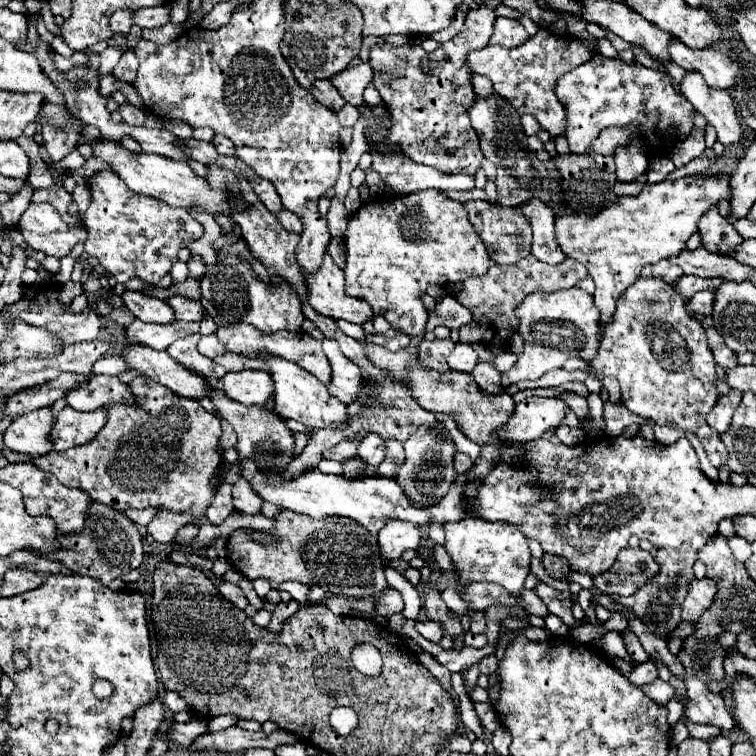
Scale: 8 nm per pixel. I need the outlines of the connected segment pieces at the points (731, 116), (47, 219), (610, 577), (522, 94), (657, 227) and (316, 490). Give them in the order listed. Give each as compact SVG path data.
M688 71L680 83L682 95L700 111L700 115L714 125L718 131L718 141L722 145L734 145L744 139L744 129L740 125L734 99L728 91L710 89L704 77L696 71Z
M30 203L20 217L18 229L32 249L44 251L56 259L62 259L76 243L84 243L88 239L84 227L66 225L58 211L48 203Z
M626 547L616 557L616 563L604 575L594 577L594 587L600 593L616 593L616 595L632 595L644 583L648 583L654 575L660 573L658 561L644 549Z
M540 29L532 35L524 45L506 49L506 47L484 47L470 51L466 57L466 67L472 73L486 75L492 79L496 93L510 99L512 107L520 111L520 115L530 113L538 119L542 129L546 129L552 137L560 135L566 127L564 109L556 97L556 83L562 75L586 63L592 57L592 51L584 49L576 37L572 35L552 35L548 29Z
M716 173L716 175L700 175L700 177L682 177L682 179L664 179L656 185L644 185L644 189L636 197L620 197L616 203L608 205L602 213L594 217L586 215L560 215L556 217L556 241L562 247L562 251L578 259L590 273L590 277L596 283L594 303L600 309L600 333L598 337L604 337L606 325L612 321L612 315L616 311L616 301L624 291L640 277L640 271L648 263L658 263L660 259L676 257L680 251L686 249L686 241L692 233L698 231L698 221L704 213L708 213L710 207L718 205L720 199L730 199L730 175L728 173Z
M252 461L242 463L242 475L250 479L252 487L258 491L258 495L264 501L270 501L274 505L280 505L284 509L304 513L312 519L326 519L326 517L346 517L356 521L358 525L366 527L370 533L378 533L388 521L392 519L402 519L402 521L412 521L416 525L428 525L432 521L438 523L448 523L448 521L460 521L464 515L468 515L468 503L464 503L464 491L468 485L468 475L460 475L456 481L450 483L448 493L434 505L430 507L416 507L400 483L396 479L388 477L366 477L358 481L348 481L338 475L324 475L318 469L310 469L304 475L300 475L294 481L280 483L280 475L270 475L266 477L260 473L260 469Z

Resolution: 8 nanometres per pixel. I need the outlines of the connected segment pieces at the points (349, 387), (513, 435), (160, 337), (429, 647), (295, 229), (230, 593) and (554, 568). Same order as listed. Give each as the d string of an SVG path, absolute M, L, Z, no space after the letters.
M324 339L324 353L332 365L332 381L328 383L328 393L342 403L352 403L358 395L360 387L366 383L358 365L354 365L344 353L340 351L338 343L332 339Z
M528 397L514 409L512 419L500 429L500 439L528 443L564 421L570 405L562 397Z
M134 319L128 325L128 337L136 343L144 343L152 349L162 351L176 339L182 339L190 333L198 333L198 329L200 329L198 321L174 321L168 325L154 325L154 323L144 323L140 319Z
M406 621L404 629L402 629L402 635L412 637L424 651L434 655L450 673L460 673L462 669L468 669L468 667L480 663L486 655L492 653L492 651L488 651L488 645L482 647L482 649L474 649L474 647L468 647L468 645L464 645L462 649L454 649L454 647L452 649L442 649L438 643L432 643L428 639L424 639L422 635L418 635L412 621Z
M284 209L280 215L278 215L280 219L282 219L282 225L290 231L290 233L300 233L302 231L302 219L298 217L298 215L294 215L292 211L288 211L288 209Z
M222 583L218 589L220 589L222 597L224 597L224 599L228 599L234 607L238 607L238 609L246 609L248 599L244 597L244 593L242 593L242 589L240 589L238 585L232 585L232 583Z
M544 553L542 565L544 565L544 569L546 569L548 575L552 575L554 579L560 579L560 581L566 579L566 577L572 573L568 559L562 559L562 557L558 557L558 555L548 555L548 553Z

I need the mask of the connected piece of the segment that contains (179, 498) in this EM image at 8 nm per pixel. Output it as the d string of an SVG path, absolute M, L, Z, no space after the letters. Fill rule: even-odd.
M136 377L128 383L136 403L110 403L106 405L106 425L98 431L98 435L80 447L72 447L68 451L56 453L50 451L36 459L36 465L48 473L52 473L62 485L76 487L86 491L94 501L114 507L116 511L126 509L166 509L174 513L190 513L194 517L192 523L184 525L176 533L178 545L188 545L200 531L200 521L206 515L208 505L216 493L216 475L222 465L222 453L218 449L218 441L222 435L220 419L212 413L206 413L196 399L180 397L172 393L168 387L160 387L152 383L148 377Z

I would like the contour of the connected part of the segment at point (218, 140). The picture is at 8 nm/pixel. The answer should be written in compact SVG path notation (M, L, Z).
M216 135L216 137L212 139L212 145L216 147L216 151L218 151L220 155L234 155L232 141L230 141L228 137L224 137L224 135Z

